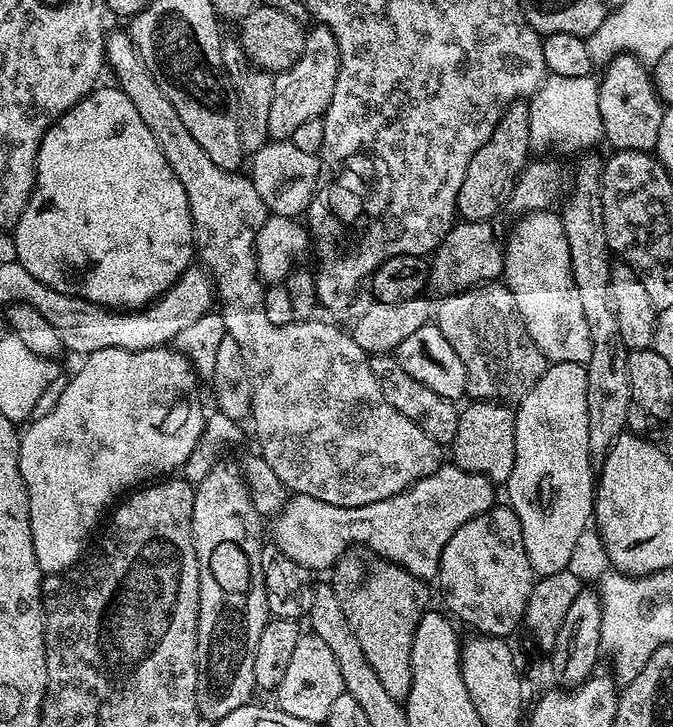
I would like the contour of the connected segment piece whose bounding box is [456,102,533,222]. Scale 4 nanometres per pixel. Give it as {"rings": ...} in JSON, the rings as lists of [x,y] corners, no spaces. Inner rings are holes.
{"rings":[[[517,102],[504,111],[498,126],[494,126],[494,134],[490,134],[490,138],[478,149],[474,158],[470,158],[470,166],[466,166],[466,178],[462,178],[462,190],[458,190],[456,216],[464,222],[491,221],[491,216],[505,205],[521,170],[529,163],[528,152],[532,151],[528,106],[527,103]]]}

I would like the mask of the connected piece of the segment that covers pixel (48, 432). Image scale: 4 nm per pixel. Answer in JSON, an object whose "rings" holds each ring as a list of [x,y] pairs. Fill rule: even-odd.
{"rings":[[[165,346],[163,348],[151,348],[150,350],[138,350],[137,352],[111,348],[110,350],[89,352],[85,360],[88,361],[73,374],[72,381],[67,381],[64,384],[58,402],[54,402],[54,406],[49,412],[37,415],[27,425],[29,428],[20,432],[20,473],[24,479],[24,485],[28,491],[28,501],[30,502],[30,534],[34,542],[34,558],[38,558],[38,566],[41,573],[44,574],[65,572],[68,568],[73,568],[76,561],[86,551],[86,545],[89,543],[88,535],[92,531],[94,531],[93,533],[97,531],[98,525],[101,523],[100,515],[104,511],[105,515],[125,494],[147,485],[157,478],[164,478],[175,473],[172,472],[175,468],[176,471],[183,469],[184,463],[188,461],[190,454],[198,446],[200,437],[204,434],[206,411],[204,412],[203,406],[200,405],[200,392],[196,389],[197,374],[193,370],[191,362],[182,353],[177,352],[175,347]]]}

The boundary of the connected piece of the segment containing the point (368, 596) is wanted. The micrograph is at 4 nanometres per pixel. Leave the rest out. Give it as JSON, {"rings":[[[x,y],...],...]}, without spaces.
{"rings":[[[350,548],[330,569],[330,583],[338,596],[338,606],[354,630],[354,638],[362,645],[366,662],[374,666],[374,674],[386,688],[386,694],[403,701],[412,681],[410,650],[414,630],[424,617],[428,604],[428,587],[419,576],[410,574],[401,564],[390,562],[368,548]]]}

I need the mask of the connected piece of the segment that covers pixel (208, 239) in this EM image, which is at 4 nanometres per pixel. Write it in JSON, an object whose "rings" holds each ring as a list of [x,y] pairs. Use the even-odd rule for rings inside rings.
{"rings":[[[109,31],[105,35],[104,58],[107,71],[112,71],[116,79],[113,81],[123,90],[126,98],[134,102],[134,110],[138,110],[150,134],[154,134],[154,142],[158,142],[166,162],[170,162],[170,170],[174,170],[178,182],[182,182],[182,190],[186,190],[188,213],[192,216],[195,255],[214,285],[214,296],[225,333],[237,343],[242,362],[250,376],[250,424],[256,427],[257,438],[264,444],[272,444],[275,440],[293,440],[296,444],[304,444],[312,440],[316,447],[316,452],[263,453],[263,458],[284,483],[287,491],[298,496],[318,498],[318,502],[330,502],[330,506],[353,508],[390,498],[414,482],[434,474],[434,470],[442,463],[441,445],[433,442],[418,426],[414,426],[406,414],[398,414],[398,410],[386,402],[386,394],[382,394],[382,386],[378,386],[378,378],[374,378],[374,370],[370,370],[369,353],[364,352],[358,342],[354,342],[352,335],[347,331],[339,332],[332,324],[293,322],[286,326],[274,326],[274,322],[266,318],[264,288],[254,271],[256,229],[263,226],[266,209],[251,179],[247,175],[240,176],[239,171],[227,172],[210,162],[206,150],[202,150],[202,146],[190,138],[190,130],[186,130],[182,118],[178,118],[178,110],[170,106],[170,98],[158,90],[158,82],[154,82],[150,70],[146,70],[127,31]]]}

